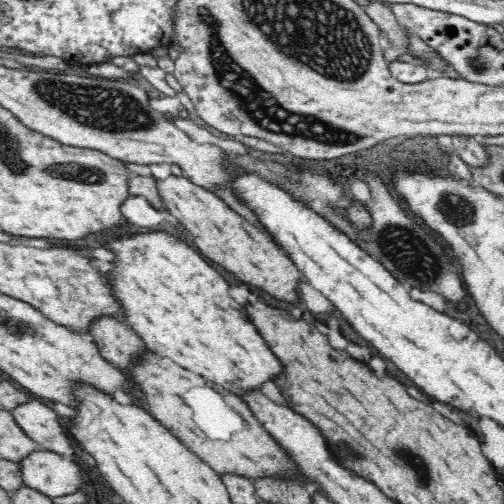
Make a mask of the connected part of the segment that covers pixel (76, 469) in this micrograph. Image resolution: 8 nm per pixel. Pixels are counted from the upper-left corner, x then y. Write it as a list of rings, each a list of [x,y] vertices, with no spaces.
[[[49,450],[32,452],[19,462],[24,485],[50,499],[74,494],[84,484],[83,464],[74,460]]]

